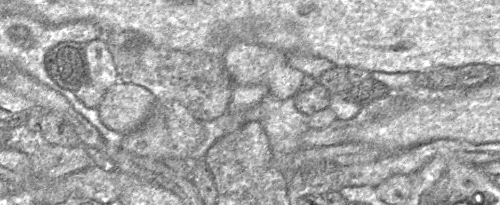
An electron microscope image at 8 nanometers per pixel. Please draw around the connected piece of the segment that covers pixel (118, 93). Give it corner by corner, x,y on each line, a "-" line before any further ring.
117,81
106,90
97,108
108,128
128,134
145,122
156,100
153,93
142,86

